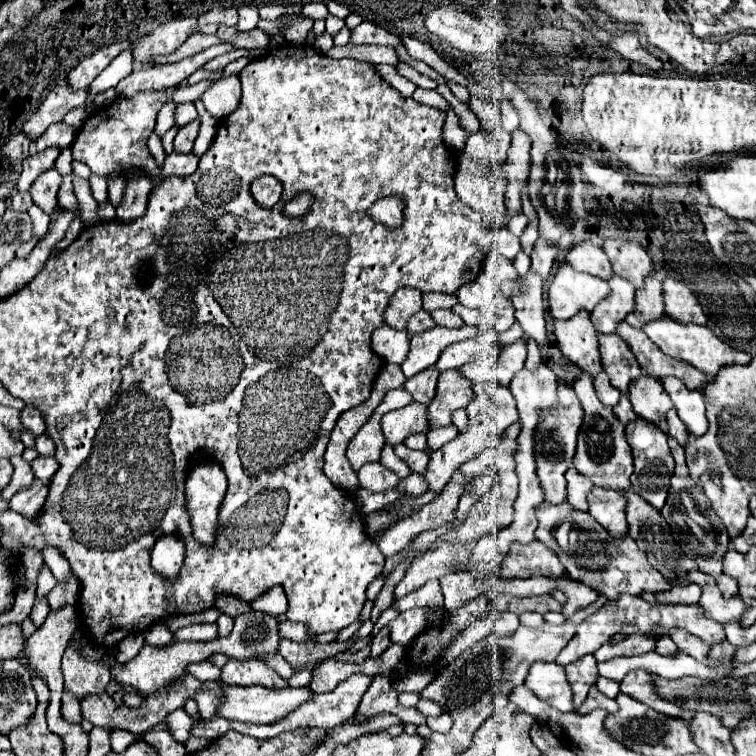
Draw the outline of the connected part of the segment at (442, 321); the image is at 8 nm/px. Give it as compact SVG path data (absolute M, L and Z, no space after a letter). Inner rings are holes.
M440 309L440 311L434 311L430 315L434 317L434 321L438 325L444 325L444 327L462 327L464 325L464 321L452 309Z

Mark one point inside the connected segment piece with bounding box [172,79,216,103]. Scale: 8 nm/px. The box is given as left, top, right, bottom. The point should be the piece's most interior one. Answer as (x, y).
(189, 94)

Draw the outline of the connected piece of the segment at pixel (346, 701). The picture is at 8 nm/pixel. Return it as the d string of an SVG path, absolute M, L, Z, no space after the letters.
M352 675L348 677L346 681L342 681L334 691L330 693L324 693L324 695L316 695L312 701L304 703L300 709L292 711L286 719L278 721L278 723L272 723L272 725L256 725L256 723L242 723L242 721L224 721L222 717L216 717L214 721L202 721L202 725L196 725L192 729L192 735L196 737L206 737L206 739L216 739L216 737L222 737L226 731L234 729L238 733L244 733L244 735L252 735L256 739L270 739L270 737L276 737L284 731L294 731L296 727L302 727L302 725L318 725L318 727L336 727L336 725L342 725L344 721L348 721L348 717L354 715L356 707L360 705L360 699L368 687L368 683L372 681L372 677L366 677L366 675Z

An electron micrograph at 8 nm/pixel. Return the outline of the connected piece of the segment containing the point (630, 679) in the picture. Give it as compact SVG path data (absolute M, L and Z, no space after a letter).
M632 669L628 671L628 675L620 681L620 691L638 699L640 703L646 703L648 707L664 713L664 715L670 715L670 717L686 717L686 719L692 719L696 711L680 711L674 703L668 703L664 701L658 693L656 693L656 685L652 683L652 677L654 673L646 671L646 669Z

